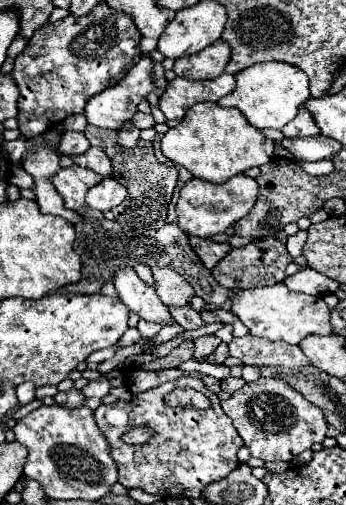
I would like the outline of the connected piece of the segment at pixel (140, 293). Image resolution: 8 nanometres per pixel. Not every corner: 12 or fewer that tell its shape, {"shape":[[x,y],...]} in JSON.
{"shape":[[130,266],[112,276],[120,300],[148,322],[174,322]]}

